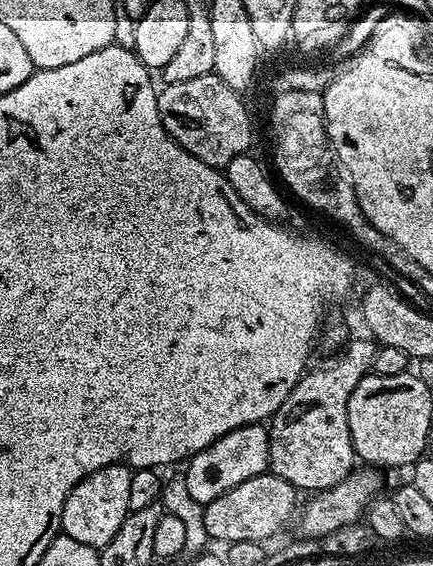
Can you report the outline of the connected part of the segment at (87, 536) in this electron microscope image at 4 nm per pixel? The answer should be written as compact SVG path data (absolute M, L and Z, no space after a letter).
M106 466L80 480L70 493L70 498L64 500L61 533L72 536L72 540L80 540L80 544L88 544L95 548L109 544L112 536L120 532L120 524L124 524L127 514L131 511L128 504L128 488L132 484L131 473L129 466Z

